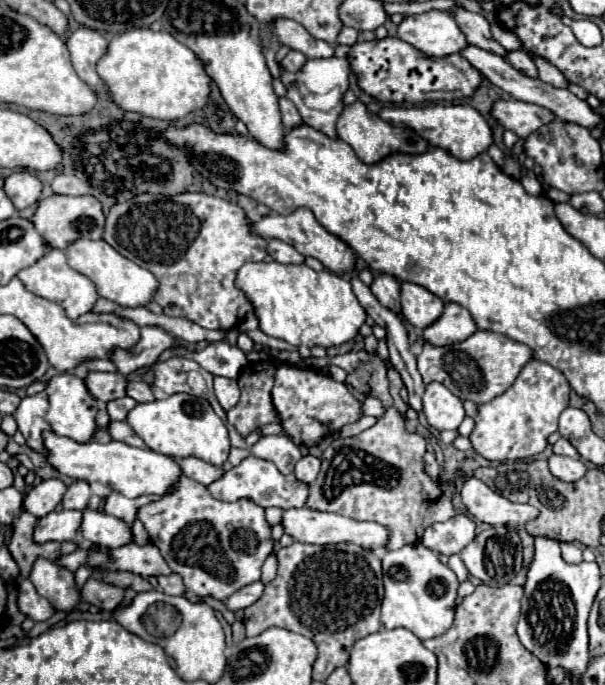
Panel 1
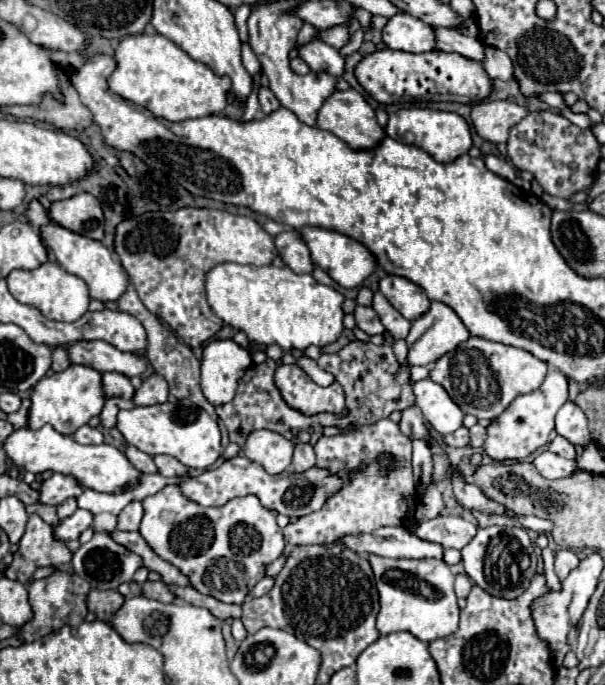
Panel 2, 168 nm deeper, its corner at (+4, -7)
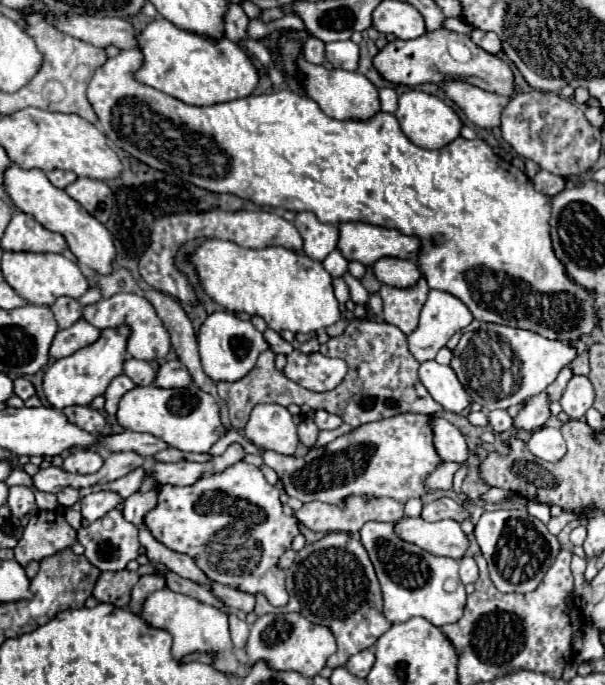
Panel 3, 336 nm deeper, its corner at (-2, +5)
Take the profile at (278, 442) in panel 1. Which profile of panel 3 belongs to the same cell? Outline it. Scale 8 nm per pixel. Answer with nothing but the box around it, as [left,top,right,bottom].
[243,404,299,456]

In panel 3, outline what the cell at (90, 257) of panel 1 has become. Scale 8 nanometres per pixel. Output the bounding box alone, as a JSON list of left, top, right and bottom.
[3,164,115,272]

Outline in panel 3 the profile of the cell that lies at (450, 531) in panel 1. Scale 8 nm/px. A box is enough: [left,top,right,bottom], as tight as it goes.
[421,498,469,522]

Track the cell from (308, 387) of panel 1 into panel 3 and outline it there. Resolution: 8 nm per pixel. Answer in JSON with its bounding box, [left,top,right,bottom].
[285,348,347,392]

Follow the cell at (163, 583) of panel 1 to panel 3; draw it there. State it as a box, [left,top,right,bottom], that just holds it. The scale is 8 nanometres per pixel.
[211,584,255,612]

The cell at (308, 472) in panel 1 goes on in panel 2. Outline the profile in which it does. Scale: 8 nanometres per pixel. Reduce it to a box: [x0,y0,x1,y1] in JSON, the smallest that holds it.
[291,444,315,474]

